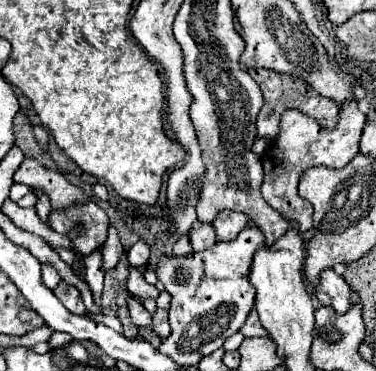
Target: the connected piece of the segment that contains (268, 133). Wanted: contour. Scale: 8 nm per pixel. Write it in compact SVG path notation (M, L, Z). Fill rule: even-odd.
M251 68L247 70L251 74L251 78L259 84L261 92L263 92L263 108L257 116L257 134L265 136L265 138L275 138L279 132L279 114L291 106L301 110L303 114L309 114L311 118L315 118L321 126L325 128L333 128L337 124L337 114L339 114L339 104L331 98L321 96L319 92L315 92L303 78L295 78L291 74L279 74L275 70L267 70L267 68Z

